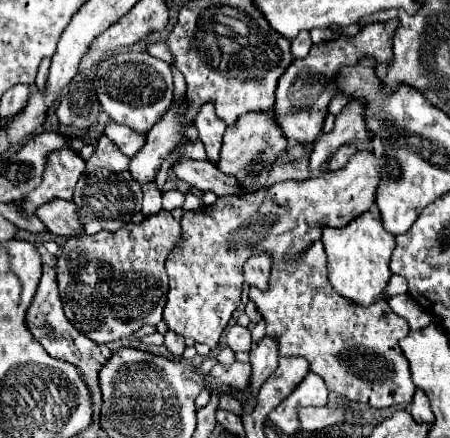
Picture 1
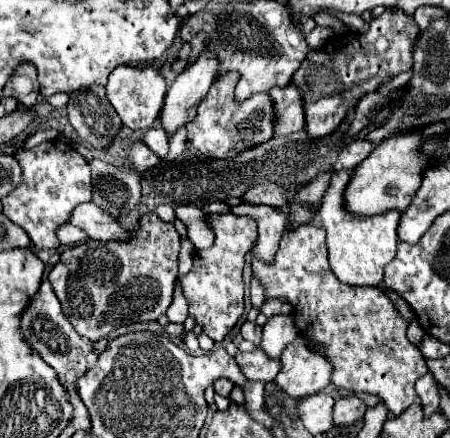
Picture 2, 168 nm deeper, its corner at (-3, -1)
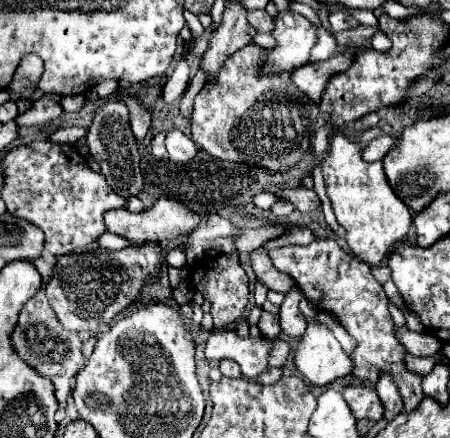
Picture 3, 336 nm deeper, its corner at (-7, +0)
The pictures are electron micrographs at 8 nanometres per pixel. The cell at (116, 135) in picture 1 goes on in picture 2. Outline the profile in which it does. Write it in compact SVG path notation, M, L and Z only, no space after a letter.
M150 128L144 136L142 136L142 140L148 144L148 148L150 150L154 150L160 158L166 158L168 156L168 142L170 142L170 138L168 138L168 134L166 134L166 130L162 130L162 128Z

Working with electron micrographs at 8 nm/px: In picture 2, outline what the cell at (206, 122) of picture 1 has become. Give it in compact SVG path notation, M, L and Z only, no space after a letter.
M224 72L216 78L210 92L198 106L196 118L186 126L188 142L200 150L204 156L220 160L220 158L234 158L240 152L256 148L274 136L274 102L270 94L252 94L244 102L234 98L234 88L240 80L238 72Z

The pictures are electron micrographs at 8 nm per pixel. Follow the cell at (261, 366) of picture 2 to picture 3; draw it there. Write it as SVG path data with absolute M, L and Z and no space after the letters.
M278 337L278 339L272 343L270 355L268 355L268 369L272 369L272 367L282 367L282 365L286 363L288 355L290 355L288 343L286 343L282 337Z

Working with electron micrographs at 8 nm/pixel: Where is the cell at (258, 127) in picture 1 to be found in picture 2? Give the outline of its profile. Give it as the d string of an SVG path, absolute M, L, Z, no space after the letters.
M288 84L284 88L276 86L270 90L272 100L276 102L276 136L304 130L304 96L296 84Z

